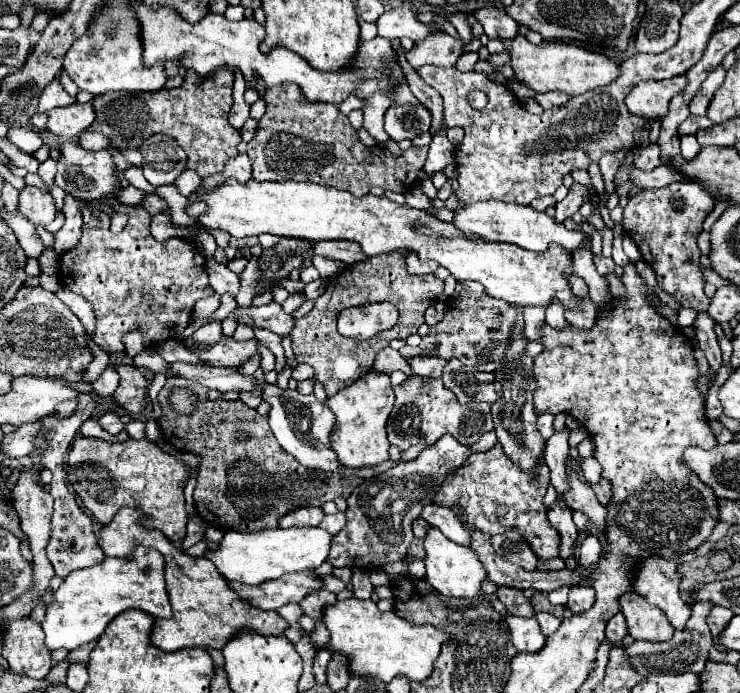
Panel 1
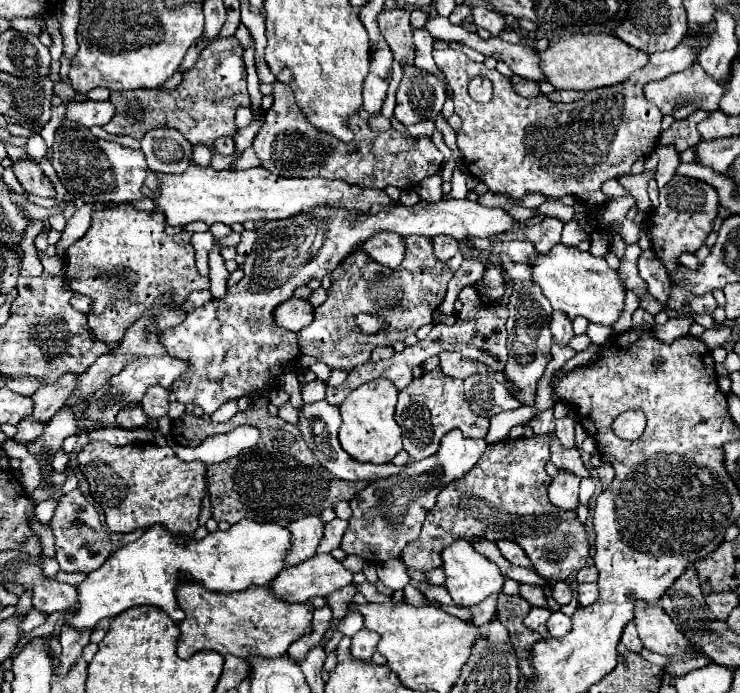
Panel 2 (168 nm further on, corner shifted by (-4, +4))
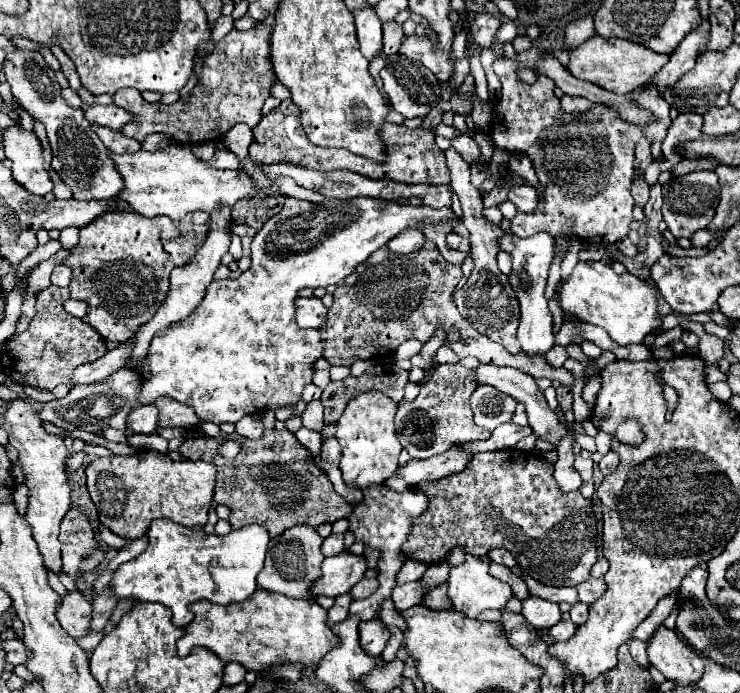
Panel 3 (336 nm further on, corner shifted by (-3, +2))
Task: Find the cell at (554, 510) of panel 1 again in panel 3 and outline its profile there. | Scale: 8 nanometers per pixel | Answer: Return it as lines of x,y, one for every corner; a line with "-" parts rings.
567,431
565,433
565,437
559,441
559,445
557,445
557,455
559,455
559,459
557,459
557,463
555,463
555,473
553,473
553,477
555,477
555,481
559,483
559,489
563,491
563,493
569,493
569,491
577,491
579,487
581,487
581,475
575,471
575,467
573,467
573,459
575,459
575,455
573,455
573,443
575,443
575,435
573,435
573,431

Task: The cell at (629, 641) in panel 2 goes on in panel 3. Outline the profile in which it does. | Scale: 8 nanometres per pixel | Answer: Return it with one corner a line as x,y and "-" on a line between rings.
631,641
629,643
629,651
633,655
633,659
641,665
641,667
649,667
649,657
647,657
647,643
643,641

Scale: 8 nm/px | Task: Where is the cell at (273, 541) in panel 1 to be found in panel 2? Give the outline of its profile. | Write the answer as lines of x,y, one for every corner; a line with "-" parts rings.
242,519
234,523
228,531
208,533
204,539
188,539
184,547
176,545
172,533
154,525
146,533
112,553
104,565
86,575
82,583
76,585
78,609
64,621
64,625
82,631
94,629
104,617
116,617
122,611
136,605
152,605
168,613
176,623
184,619
184,611
178,607
174,597
174,587
180,577
194,579
210,591
242,591
248,585
268,585
278,571
286,567
284,559
292,549
292,535
286,527
276,523
258,523

